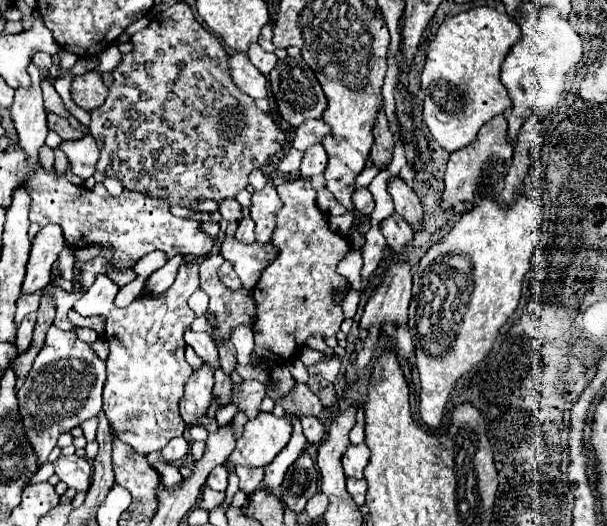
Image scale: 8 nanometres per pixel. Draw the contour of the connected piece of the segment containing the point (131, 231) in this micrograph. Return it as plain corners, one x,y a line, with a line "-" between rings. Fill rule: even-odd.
38,167
36,175
28,179
28,187
32,191
30,221
40,227
58,223
64,229
64,237
70,247
80,249
100,245
100,255
92,263
80,267
84,289
92,285
98,273
104,273
106,265
126,269
134,267
142,255
154,249
162,249
168,257
174,257
178,253
210,253
214,245
214,239
200,229
200,221
174,217
164,199
148,199
148,195
134,191
124,191
120,197
110,197
102,183
96,183
94,189
84,189
72,185
66,177
56,177
54,169
44,171
42,167
-
108,247
114,247
114,253
110,253

